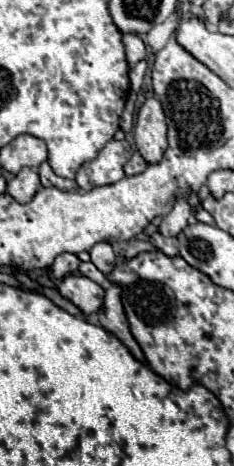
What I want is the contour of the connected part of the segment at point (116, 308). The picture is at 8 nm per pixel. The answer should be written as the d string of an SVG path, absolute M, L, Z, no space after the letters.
M111 285L111 287L105 291L103 307L101 307L101 311L99 311L99 325L101 325L105 331L113 333L113 335L131 351L131 355L133 355L137 361L141 361L141 363L147 365L147 361L145 361L145 357L143 357L143 353L141 353L137 341L133 339L133 335L131 335L131 331L129 331L129 323L127 323L127 317L125 317L125 313L123 313L123 305L121 305L119 293L121 293L121 289L117 289L117 285Z

